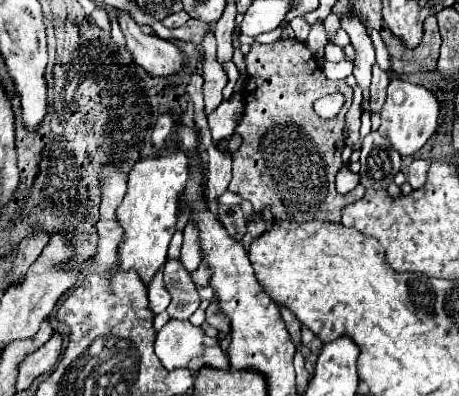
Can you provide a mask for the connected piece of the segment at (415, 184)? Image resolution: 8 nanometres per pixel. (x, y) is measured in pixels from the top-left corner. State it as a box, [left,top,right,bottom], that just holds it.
[408,159,430,189]

